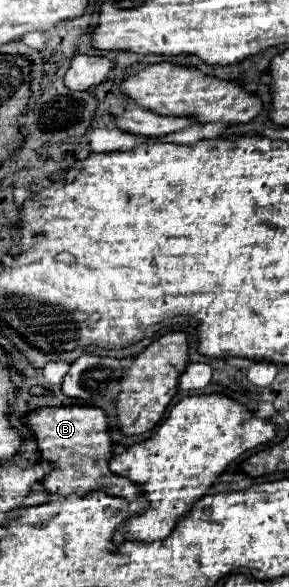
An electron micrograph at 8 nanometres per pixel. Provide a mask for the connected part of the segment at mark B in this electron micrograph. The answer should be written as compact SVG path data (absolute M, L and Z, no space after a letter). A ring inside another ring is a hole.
M70 405L56 409L42 407L32 411L26 423L38 439L38 449L42 457L54 465L52 473L42 479L42 485L50 493L68 497L68 495L86 495L90 491L102 489L110 495L120 495L126 499L144 497L142 487L136 487L138 483L132 483L130 479L112 473L108 467L114 455L112 451L114 443L110 437L106 413L100 407L92 407L92 405Z

